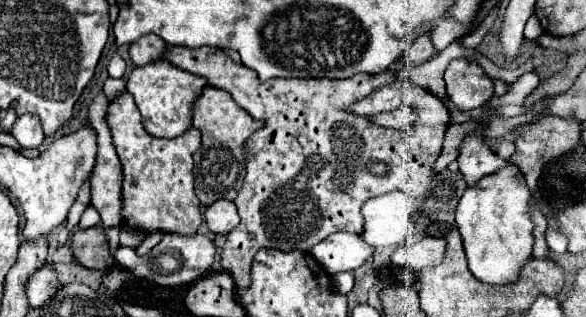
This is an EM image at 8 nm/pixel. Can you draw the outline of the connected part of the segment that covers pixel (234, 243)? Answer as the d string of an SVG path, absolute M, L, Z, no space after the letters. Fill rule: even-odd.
M168 45L166 61L180 69L192 71L194 75L206 77L208 85L228 91L244 111L248 111L254 119L262 119L266 123L264 129L248 137L244 145L246 179L244 179L244 187L234 199L234 205L240 215L240 225L228 233L226 245L222 249L222 267L234 277L234 283L240 291L246 289L250 283L250 267L256 251L278 249L278 251L310 253L310 249L316 243L324 241L328 235L336 231L360 235L364 227L364 217L360 209L368 199L390 191L404 191L406 195L420 197L426 193L432 177L436 175L434 163L442 151L444 133L450 121L446 105L436 95L430 95L426 89L418 85L408 85L408 89L402 95L402 103L416 105L420 113L418 123L408 131L384 129L360 115L352 115L344 111L354 101L370 95L372 91L376 91L386 83L392 83L394 81L392 73L396 73L392 69L380 75L354 75L350 79L340 79L340 81L332 81L332 79L260 81L252 69L234 63L222 49L208 45L200 49Z

